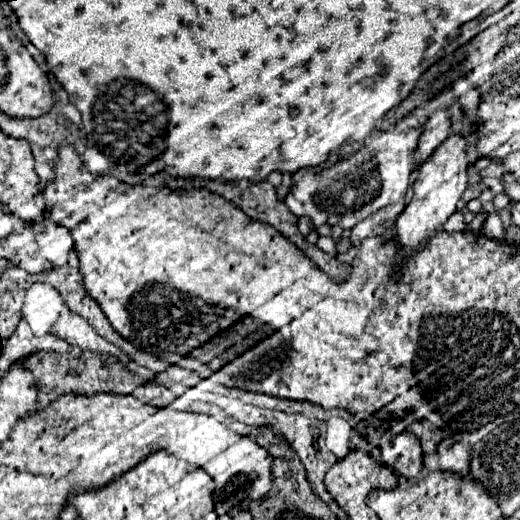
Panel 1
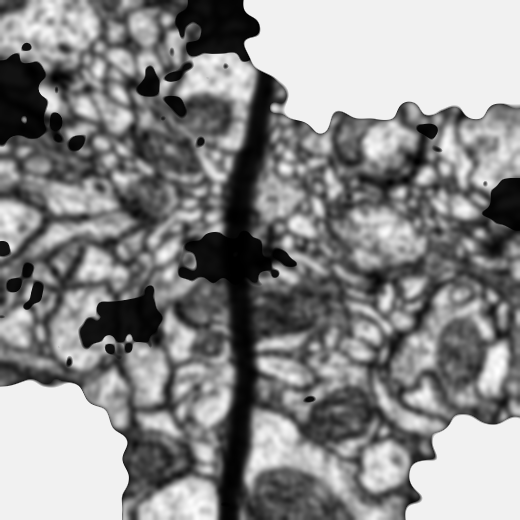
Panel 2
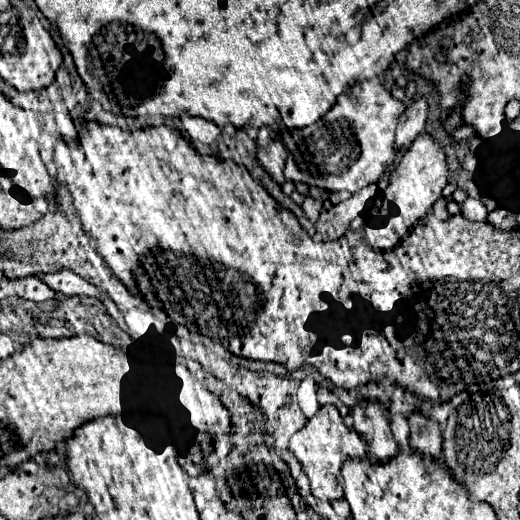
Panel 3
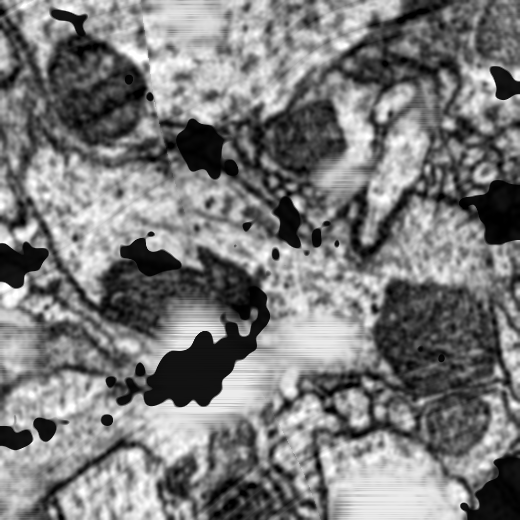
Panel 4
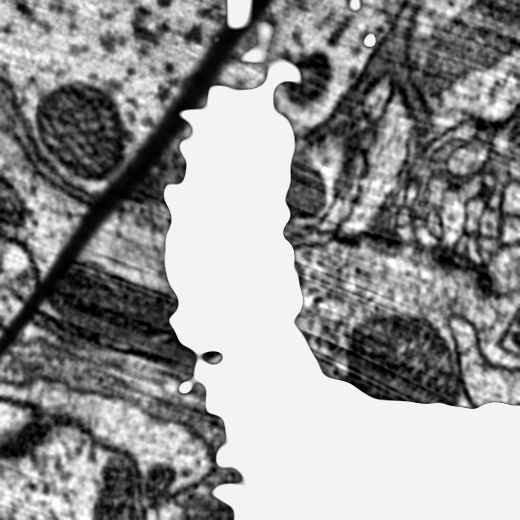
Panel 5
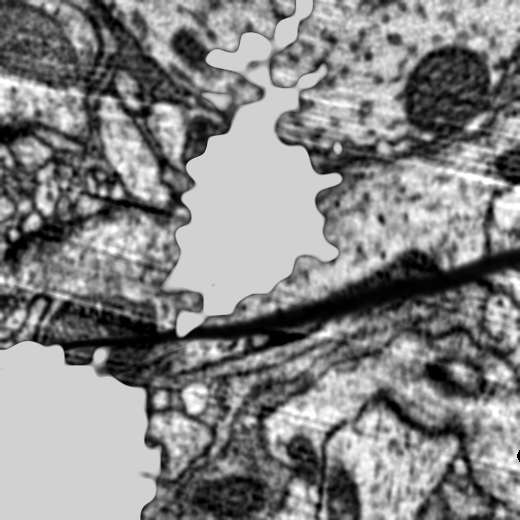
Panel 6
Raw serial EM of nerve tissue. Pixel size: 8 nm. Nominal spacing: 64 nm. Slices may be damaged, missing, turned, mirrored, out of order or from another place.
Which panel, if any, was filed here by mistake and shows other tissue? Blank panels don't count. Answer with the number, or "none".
2

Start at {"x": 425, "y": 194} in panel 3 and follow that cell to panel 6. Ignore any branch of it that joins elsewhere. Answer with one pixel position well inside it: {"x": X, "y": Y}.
{"x": 125, "y": 149}

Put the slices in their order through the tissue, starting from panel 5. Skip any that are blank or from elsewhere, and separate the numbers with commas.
5, 6, 1, 4, 3

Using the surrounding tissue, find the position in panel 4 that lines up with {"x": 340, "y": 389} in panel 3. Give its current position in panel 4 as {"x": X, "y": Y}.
{"x": 323, "y": 383}

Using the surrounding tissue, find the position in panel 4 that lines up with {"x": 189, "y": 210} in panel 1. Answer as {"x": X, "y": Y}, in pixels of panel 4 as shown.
{"x": 159, "y": 184}

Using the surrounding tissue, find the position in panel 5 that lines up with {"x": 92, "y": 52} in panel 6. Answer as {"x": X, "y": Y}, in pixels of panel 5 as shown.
{"x": 408, "y": 61}

